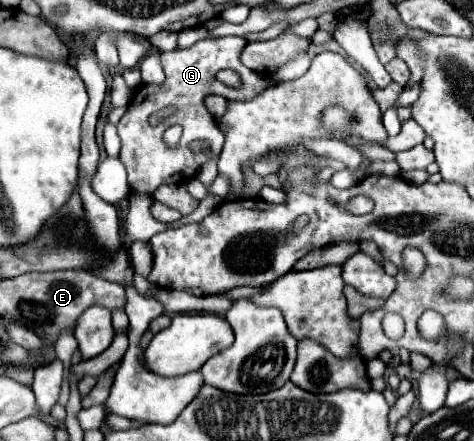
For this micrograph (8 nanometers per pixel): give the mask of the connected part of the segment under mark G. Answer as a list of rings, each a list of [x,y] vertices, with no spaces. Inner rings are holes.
[[[226,36],[226,38],[216,38],[216,40],[200,40],[186,50],[172,50],[172,52],[162,54],[166,82],[162,86],[156,86],[156,84],[140,86],[136,96],[132,98],[126,114],[118,122],[118,134],[122,140],[120,160],[124,162],[124,166],[128,170],[128,186],[130,186],[132,196],[134,194],[152,196],[158,190],[158,186],[162,186],[162,184],[186,182],[200,172],[200,166],[204,162],[220,156],[225,136],[215,119],[213,123],[213,117],[204,106],[204,98],[210,94],[218,94],[218,96],[224,96],[230,100],[244,100],[244,98],[250,100],[250,96],[254,98],[266,86],[272,84],[272,80],[268,80],[266,76],[260,76],[254,70],[248,70],[246,66],[242,66],[240,54],[242,54],[244,46],[246,46],[244,38]],[[220,70],[234,70],[240,76],[242,84],[238,88],[232,88],[232,86],[218,82],[216,72],[220,72]],[[170,106],[174,108],[174,114],[178,112],[178,116],[180,116],[178,126],[184,128],[180,144],[176,148],[166,146],[166,142],[162,140],[162,134],[166,132],[166,128],[148,128],[148,116],[152,116],[154,112],[160,112],[164,108],[170,108]],[[182,110],[186,110],[186,122],[182,118]],[[194,140],[204,140],[210,146],[208,152],[198,152],[198,154],[192,152],[190,142],[194,142]]]

